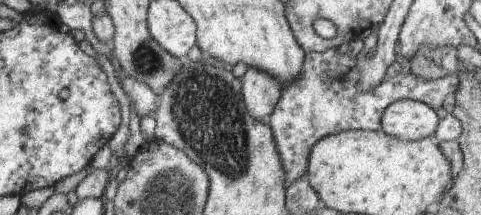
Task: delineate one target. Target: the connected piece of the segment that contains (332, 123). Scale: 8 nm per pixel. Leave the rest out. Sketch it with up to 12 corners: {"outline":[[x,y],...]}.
{"outline":[[306,54],[269,125],[285,187],[341,131],[378,132],[391,103],[435,110],[458,77],[384,76],[359,85],[359,61]]}

